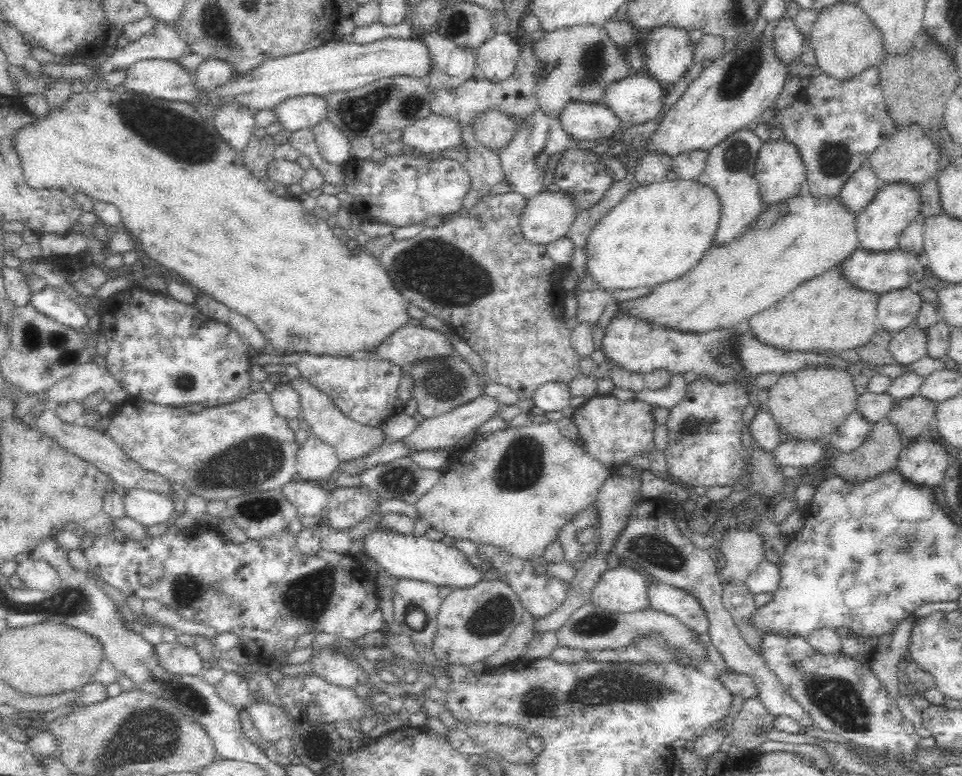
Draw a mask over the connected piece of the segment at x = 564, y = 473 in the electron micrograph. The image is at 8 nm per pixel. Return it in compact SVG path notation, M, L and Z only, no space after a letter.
M549 421L544 423L533 423L506 427L501 430L492 430L492 432L486 432L486 434L479 435L474 442L470 450L462 452L458 460L450 460L446 462L440 469L440 478L430 490L424 496L420 497L420 500L416 502L415 508L418 511L418 516L431 528L434 528L447 538L455 538L455 540L470 540L475 542L478 546L492 546L500 551L512 555L519 559L536 560L539 557L543 557L546 548L549 544L552 544L557 540L558 532L564 524L570 520L570 516L579 510L582 510L586 504L597 500L597 494L600 487L612 479L613 469L594 458L586 449L582 448L580 444L576 443L576 440L564 437L558 429L557 421Z

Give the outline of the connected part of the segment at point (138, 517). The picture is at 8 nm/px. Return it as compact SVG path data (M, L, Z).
M129 489L123 499L127 516L144 526L168 522L176 516L174 498L154 491Z

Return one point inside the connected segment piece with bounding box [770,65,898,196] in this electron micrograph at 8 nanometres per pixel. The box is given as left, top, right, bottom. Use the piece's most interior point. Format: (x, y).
(836, 124)

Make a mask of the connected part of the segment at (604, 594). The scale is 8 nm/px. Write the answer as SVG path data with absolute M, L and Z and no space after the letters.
M614 566L606 569L598 579L598 583L591 589L590 602L600 608L612 612L638 611L649 606L649 582L641 569L630 566Z

